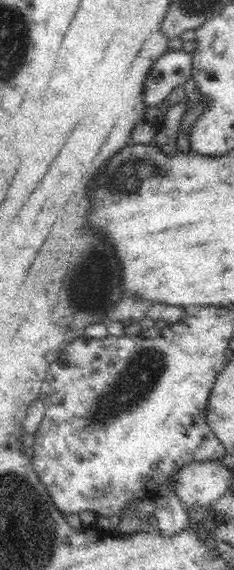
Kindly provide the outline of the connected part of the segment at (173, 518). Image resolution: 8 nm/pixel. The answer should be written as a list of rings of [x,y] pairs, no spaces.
[[[169,483],[161,485],[154,491],[153,499],[156,505],[154,516],[162,533],[175,535],[188,525],[188,517],[184,507],[179,503],[176,488],[171,488]]]

